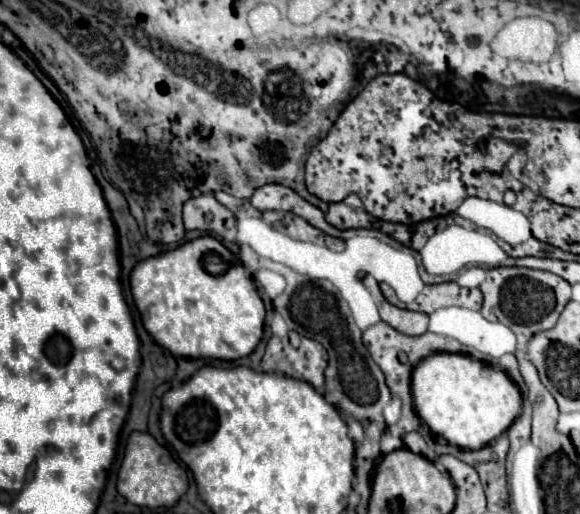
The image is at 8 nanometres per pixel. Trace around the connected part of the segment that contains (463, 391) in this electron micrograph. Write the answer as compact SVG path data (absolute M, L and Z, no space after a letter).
M435 352L421 360L413 370L411 394L419 418L431 428L431 432L447 438L463 450L487 446L521 414L521 392L517 384L501 368L467 354Z

